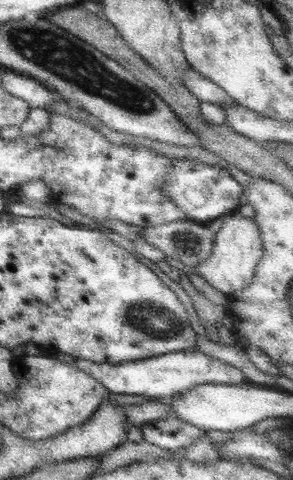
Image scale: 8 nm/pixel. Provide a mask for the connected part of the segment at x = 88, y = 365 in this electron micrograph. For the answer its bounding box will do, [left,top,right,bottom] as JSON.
[74,348,252,400]

